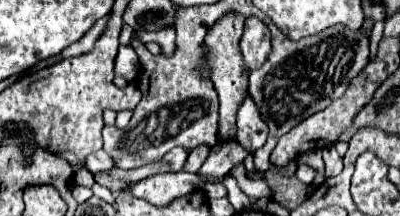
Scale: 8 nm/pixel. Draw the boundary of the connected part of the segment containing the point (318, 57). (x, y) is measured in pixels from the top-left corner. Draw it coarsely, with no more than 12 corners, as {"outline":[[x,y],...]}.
{"outline":[[365,30],[287,40],[249,90],[269,126],[253,154],[269,170],[277,138],[343,96],[369,62]]}

